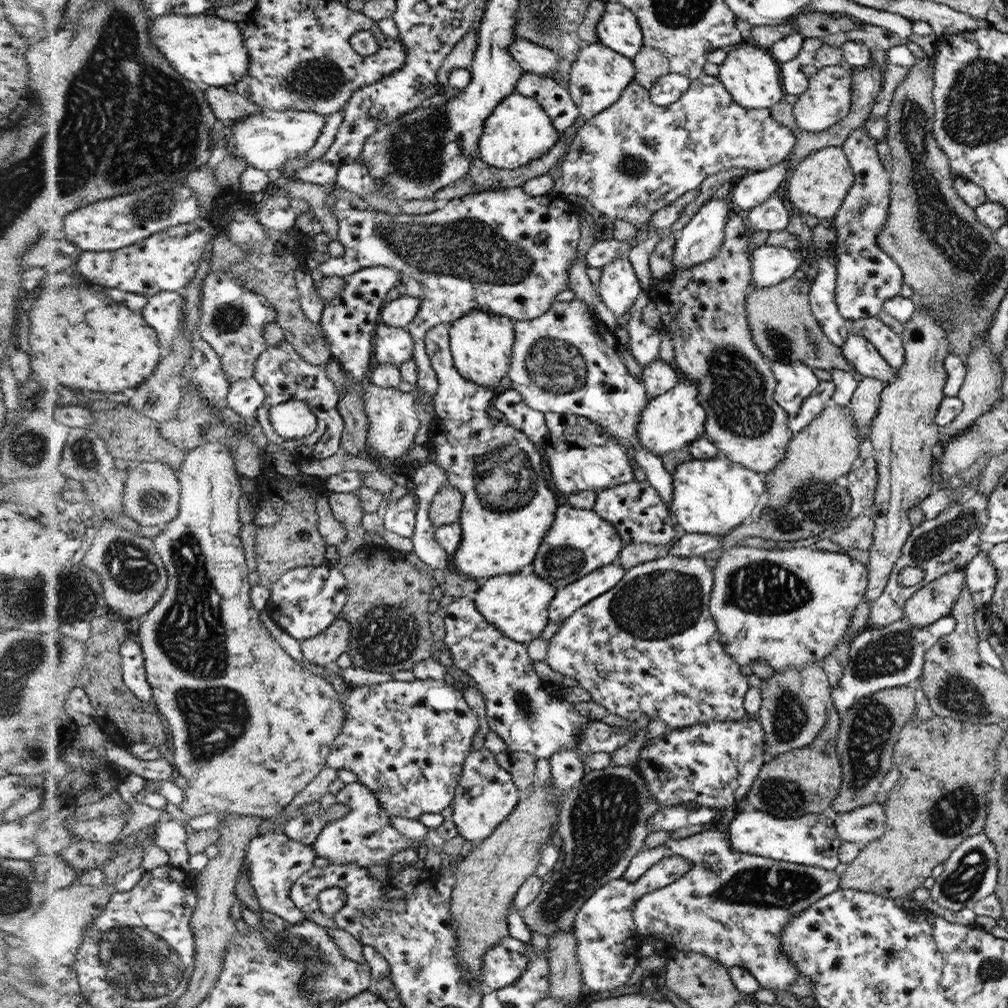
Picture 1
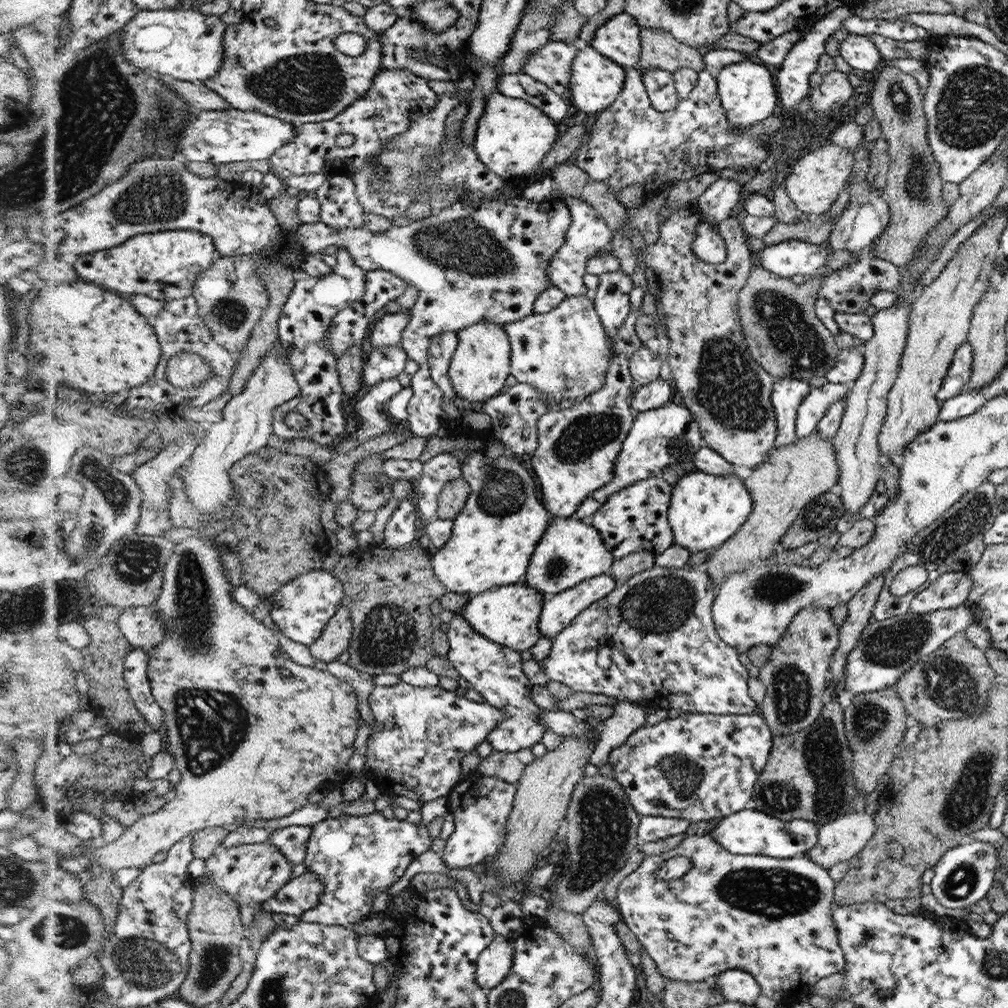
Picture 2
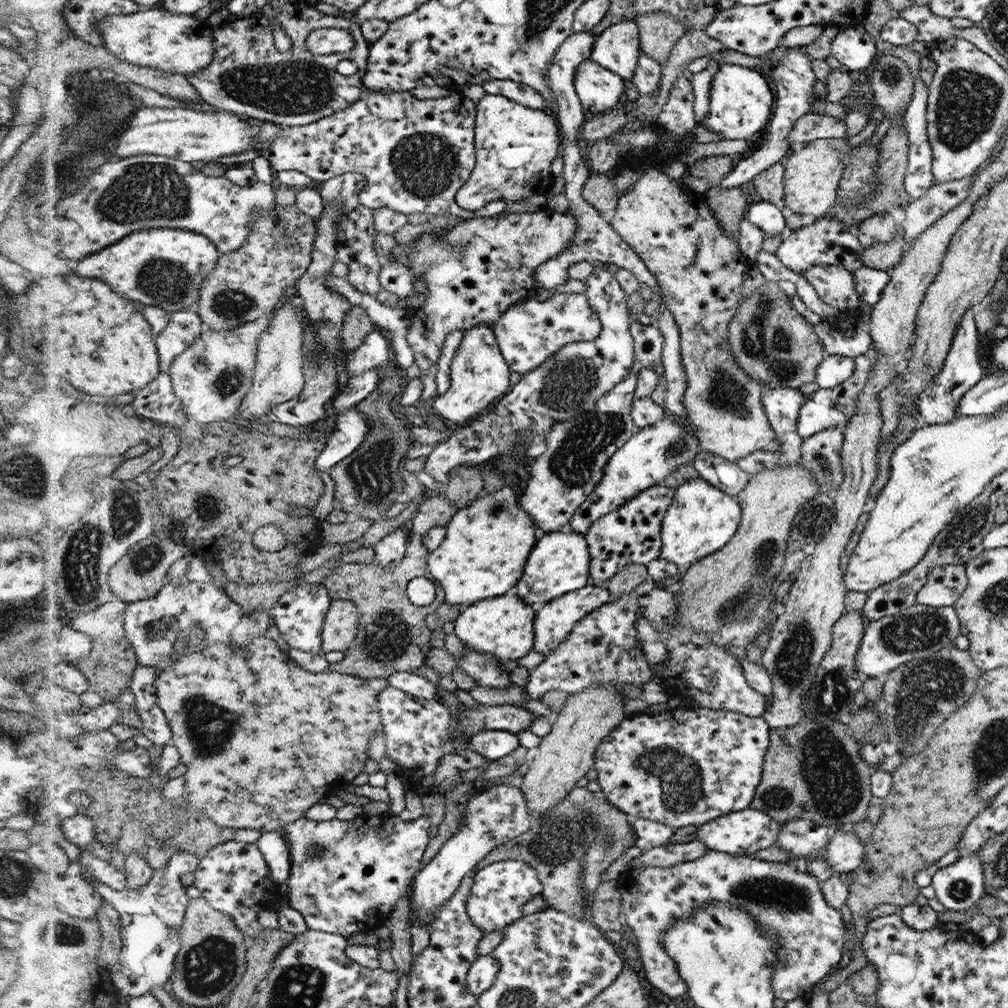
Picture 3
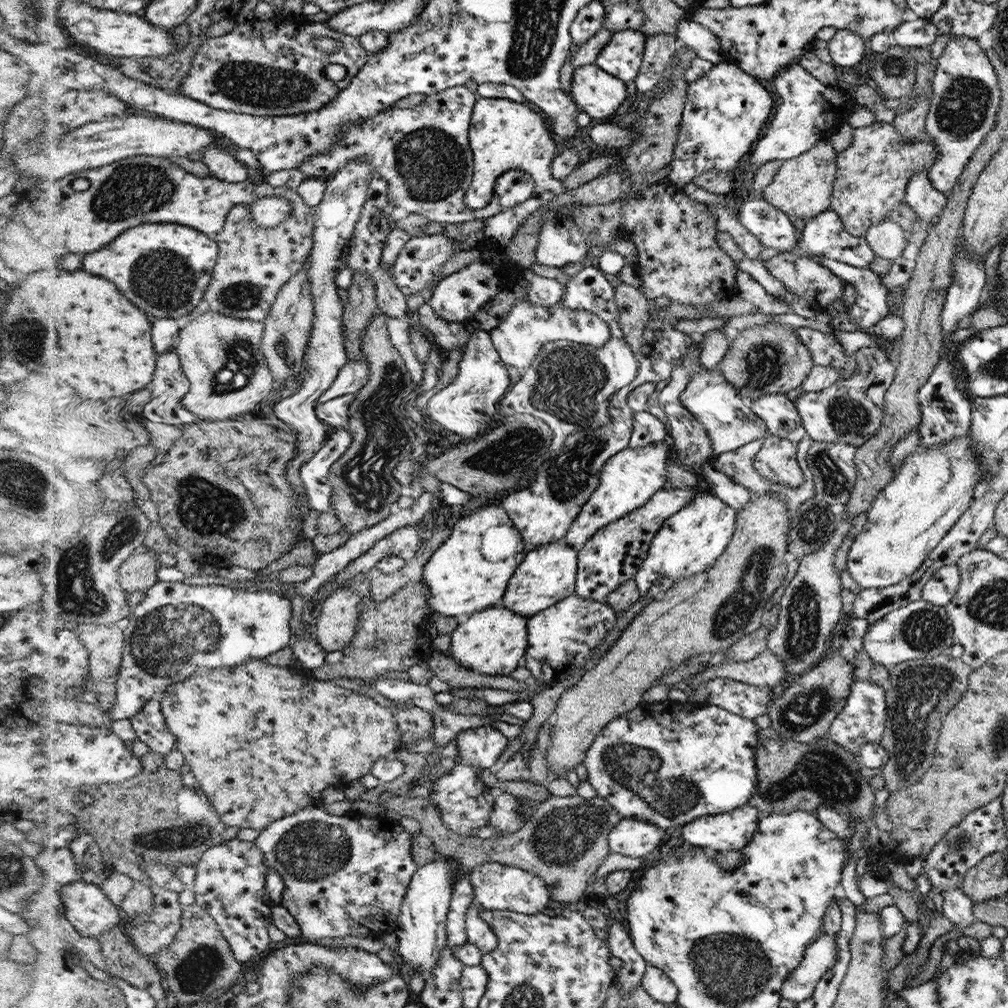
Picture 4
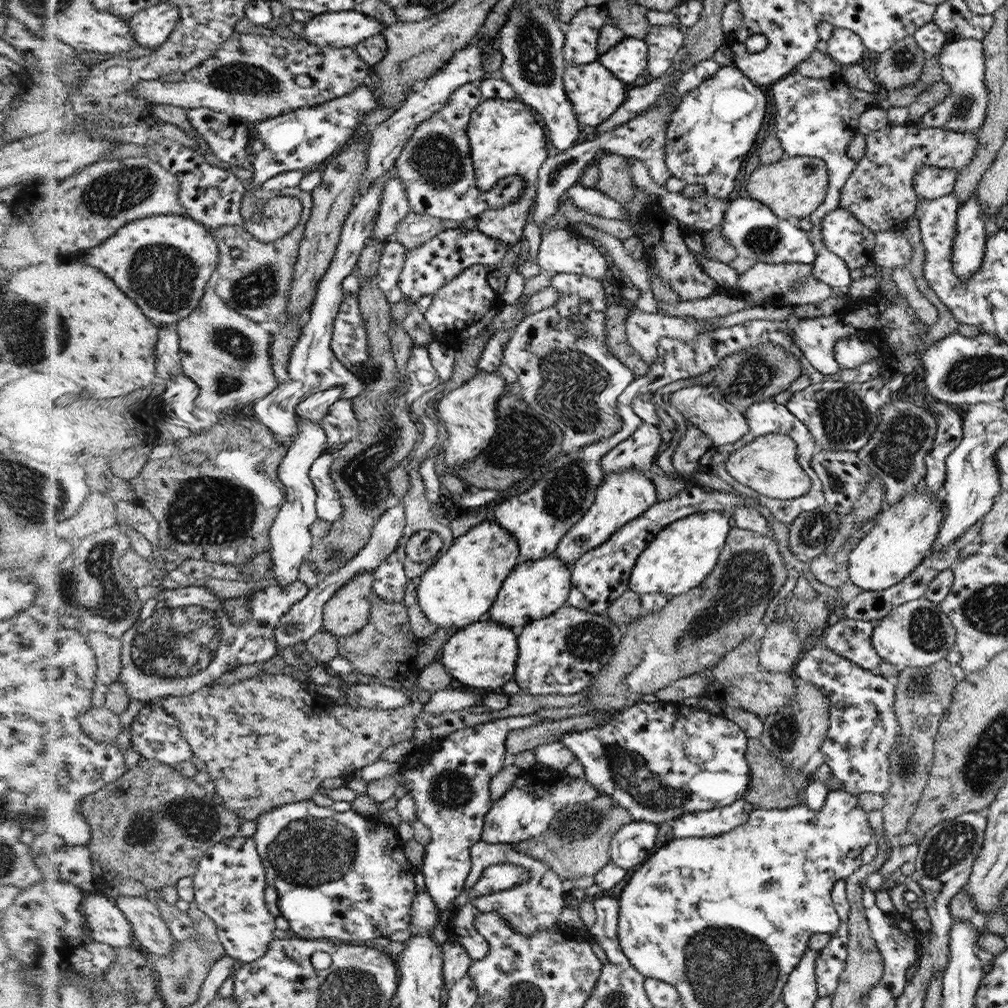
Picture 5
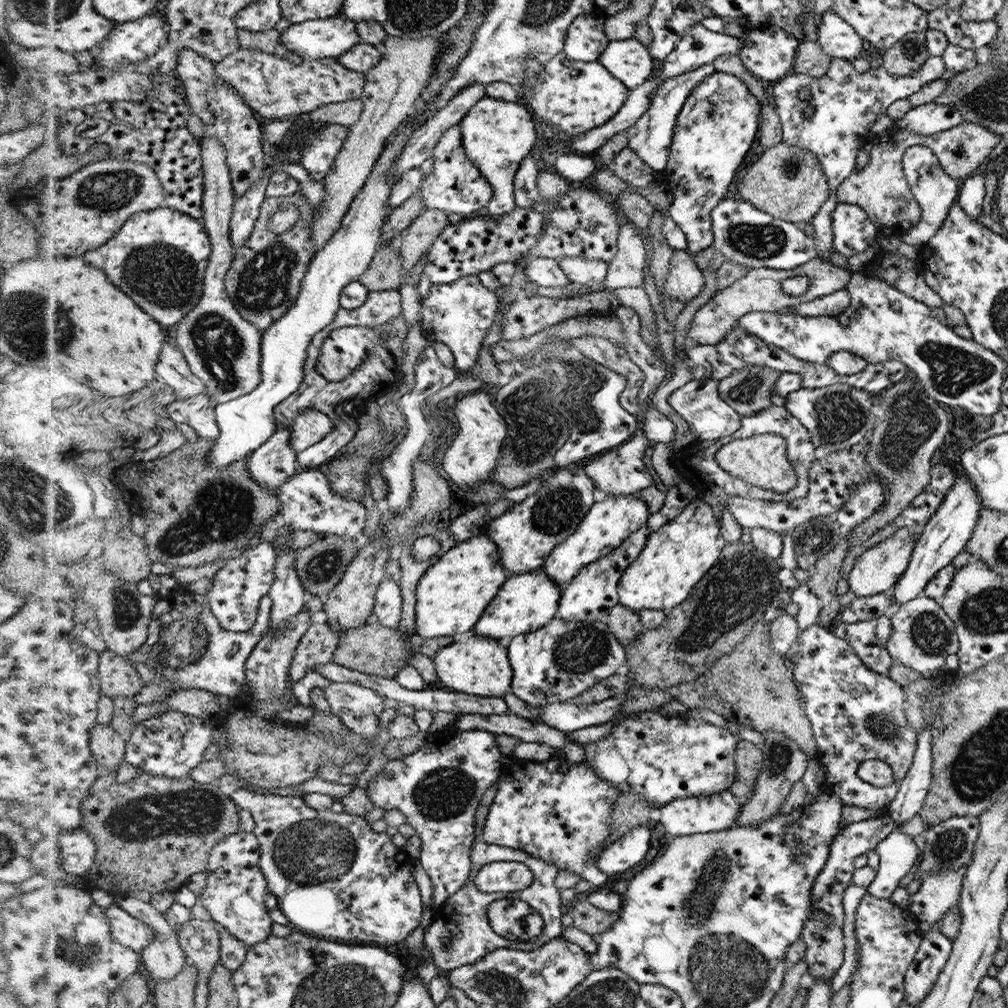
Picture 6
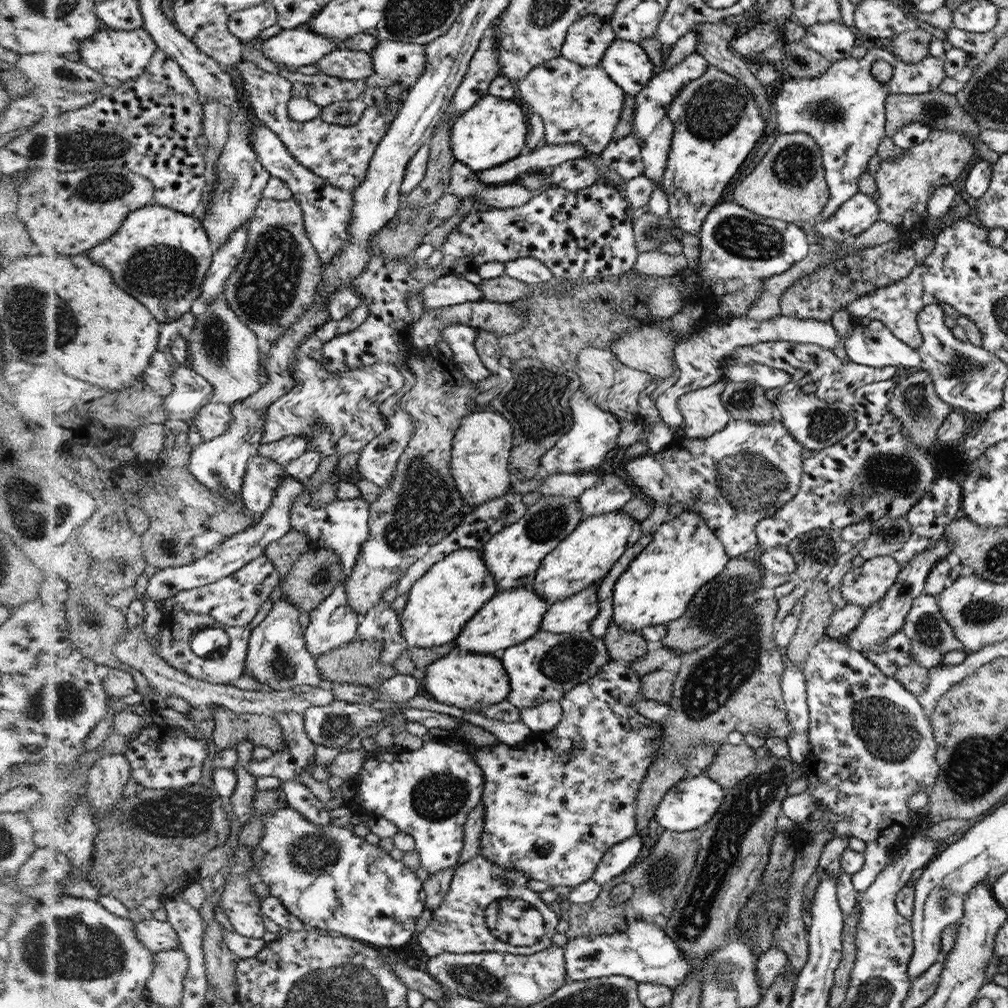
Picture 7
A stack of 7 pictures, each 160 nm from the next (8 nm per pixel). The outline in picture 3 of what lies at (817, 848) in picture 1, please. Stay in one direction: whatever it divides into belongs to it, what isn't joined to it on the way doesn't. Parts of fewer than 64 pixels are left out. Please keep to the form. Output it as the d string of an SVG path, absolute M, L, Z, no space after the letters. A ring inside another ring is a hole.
M753 806L748 809L718 817L705 825L697 825L696 839L703 842L710 850L722 851L732 855L749 855L758 850L776 846L777 838L784 828L765 811L756 810Z

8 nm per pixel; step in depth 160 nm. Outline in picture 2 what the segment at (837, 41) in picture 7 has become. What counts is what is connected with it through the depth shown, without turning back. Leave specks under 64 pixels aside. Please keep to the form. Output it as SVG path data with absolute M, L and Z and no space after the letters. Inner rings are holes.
M850 33L840 44L840 56L852 67L852 71L865 76L873 75L883 56L874 48L874 42L866 35Z

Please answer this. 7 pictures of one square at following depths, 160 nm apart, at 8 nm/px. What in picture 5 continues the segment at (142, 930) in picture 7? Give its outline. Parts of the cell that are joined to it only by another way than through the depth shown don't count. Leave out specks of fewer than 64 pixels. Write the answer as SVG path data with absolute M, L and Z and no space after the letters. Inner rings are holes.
M89 891L83 911L87 916L89 934L98 942L115 947L139 945L133 922L116 898Z

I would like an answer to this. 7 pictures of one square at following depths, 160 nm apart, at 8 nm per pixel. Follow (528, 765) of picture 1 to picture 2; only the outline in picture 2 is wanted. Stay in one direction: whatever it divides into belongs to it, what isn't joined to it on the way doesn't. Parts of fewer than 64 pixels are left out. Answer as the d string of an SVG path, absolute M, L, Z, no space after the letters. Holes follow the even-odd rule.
M494 749L492 754L481 759L477 772L502 778L505 782L516 785L526 766L534 759L535 756L531 749L522 749L516 752L498 752Z

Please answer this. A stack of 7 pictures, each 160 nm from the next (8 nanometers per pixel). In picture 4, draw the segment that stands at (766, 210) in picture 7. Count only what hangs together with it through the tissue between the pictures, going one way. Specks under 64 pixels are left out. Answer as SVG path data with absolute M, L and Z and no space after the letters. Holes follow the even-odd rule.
M830 139L817 141L812 149L808 149L797 158L784 161L778 174L768 183L768 186L761 190L759 197L779 207L786 214L802 217L805 220L824 213L832 204L833 186L837 175L837 158L837 149Z

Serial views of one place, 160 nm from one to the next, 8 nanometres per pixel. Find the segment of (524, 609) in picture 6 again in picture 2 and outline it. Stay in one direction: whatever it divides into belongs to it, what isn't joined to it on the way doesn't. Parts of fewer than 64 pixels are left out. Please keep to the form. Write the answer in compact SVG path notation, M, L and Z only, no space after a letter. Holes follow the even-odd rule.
M572 516L551 520L549 529L545 531L531 560L523 582L537 588L546 597L572 589L599 575L608 574L615 561L601 532L591 522Z

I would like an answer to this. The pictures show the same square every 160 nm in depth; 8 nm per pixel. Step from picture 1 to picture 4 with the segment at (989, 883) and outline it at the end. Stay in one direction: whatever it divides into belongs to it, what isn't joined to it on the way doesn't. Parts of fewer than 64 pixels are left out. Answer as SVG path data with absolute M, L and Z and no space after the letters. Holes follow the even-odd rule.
M961 885L949 888L946 892L942 890L943 909L941 910L955 924L953 935L961 935L963 928L974 924L976 919L972 913L974 903L970 897L961 889Z

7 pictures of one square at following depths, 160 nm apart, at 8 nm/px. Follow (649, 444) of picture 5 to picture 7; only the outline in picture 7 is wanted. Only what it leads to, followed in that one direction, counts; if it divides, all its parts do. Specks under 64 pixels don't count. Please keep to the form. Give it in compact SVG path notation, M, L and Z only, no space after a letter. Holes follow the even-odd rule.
M600 472L601 480L594 486L580 494L582 515L584 519L614 513L622 510L634 496L636 488L626 484L618 475Z

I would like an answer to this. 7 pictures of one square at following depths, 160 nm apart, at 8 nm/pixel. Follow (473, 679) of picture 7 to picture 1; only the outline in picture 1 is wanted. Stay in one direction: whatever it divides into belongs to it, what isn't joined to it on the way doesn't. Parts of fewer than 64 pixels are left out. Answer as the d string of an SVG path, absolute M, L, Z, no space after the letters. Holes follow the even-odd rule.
M528 569L517 574L494 576L473 595L476 607L498 630L518 643L528 643L539 637L549 622L549 606L556 594L553 584Z

